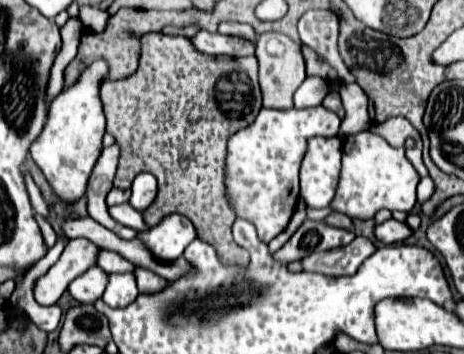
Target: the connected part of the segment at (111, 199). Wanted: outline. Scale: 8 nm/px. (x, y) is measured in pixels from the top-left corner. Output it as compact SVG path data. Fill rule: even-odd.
M113 187L106 197L106 203L108 206L126 203L129 201L130 195L131 195L130 189L120 190L118 188Z

